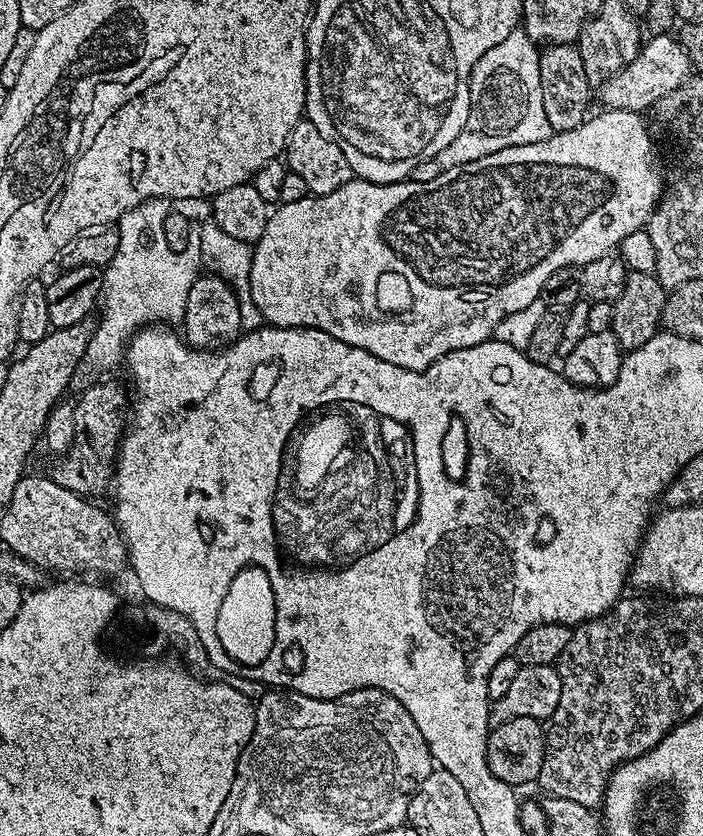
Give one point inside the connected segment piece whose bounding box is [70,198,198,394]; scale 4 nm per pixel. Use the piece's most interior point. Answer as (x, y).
(146, 284)

